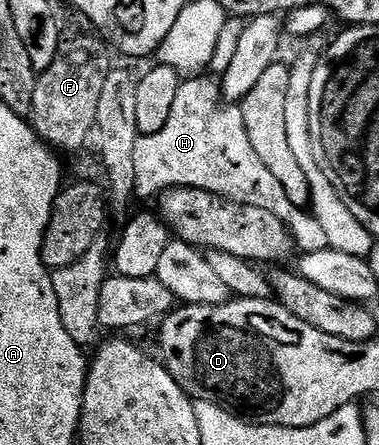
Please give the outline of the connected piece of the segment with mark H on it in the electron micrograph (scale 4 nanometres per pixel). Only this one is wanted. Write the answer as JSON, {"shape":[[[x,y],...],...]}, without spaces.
{"shape":[[[199,76],[181,81],[170,118],[160,132],[139,135],[134,146],[136,194],[141,198],[158,196],[173,186],[189,186],[218,194],[232,202],[250,204],[274,212],[278,220],[288,225],[293,243],[304,254],[329,249],[326,231],[307,209],[293,204],[282,184],[275,178],[250,145],[246,136],[246,120],[242,120],[239,105],[225,104],[220,83],[212,76]]]}

